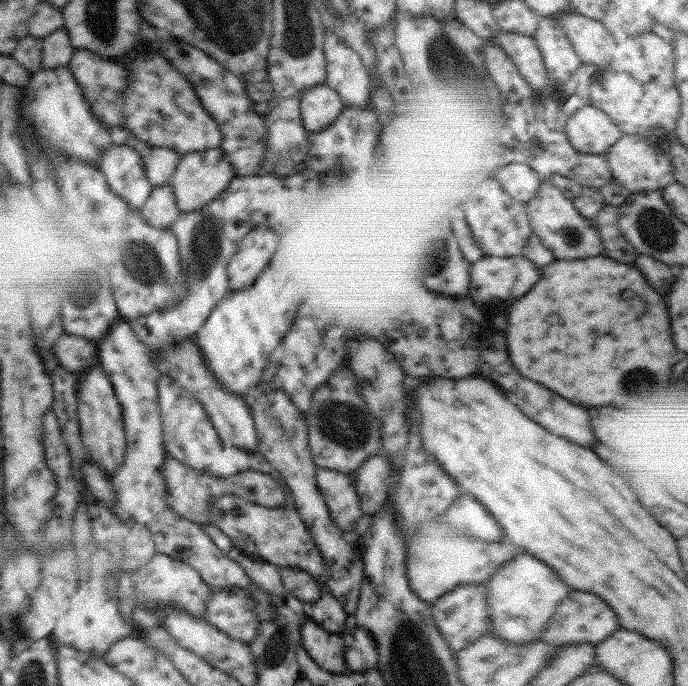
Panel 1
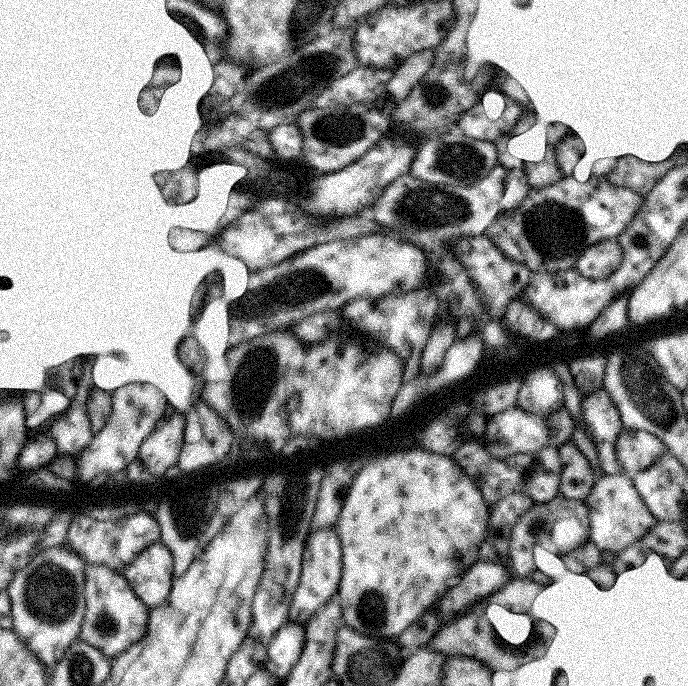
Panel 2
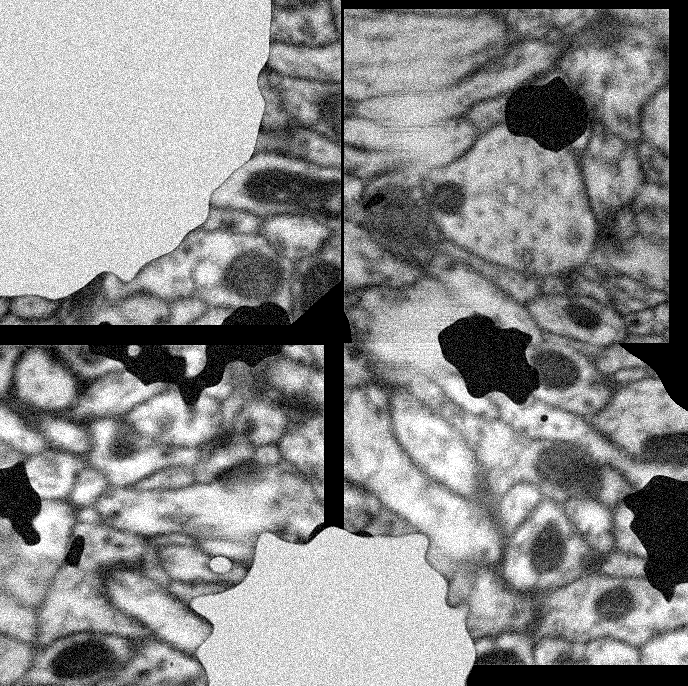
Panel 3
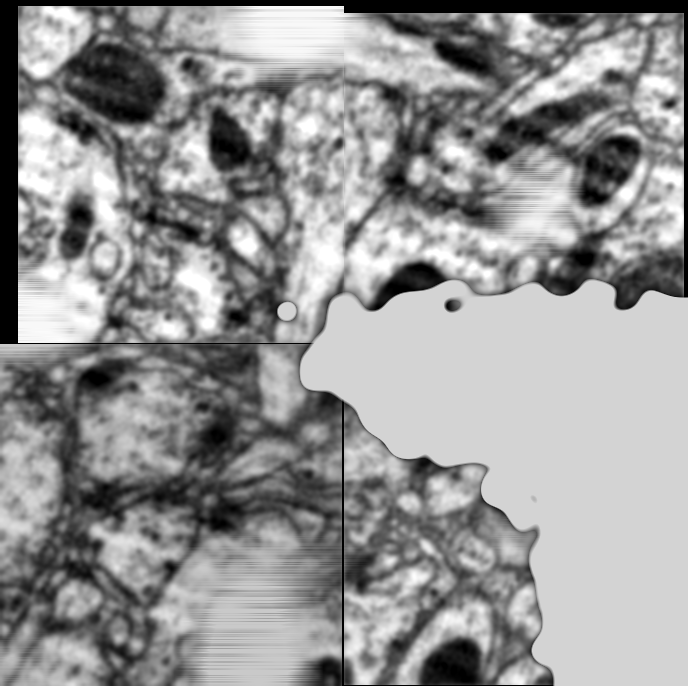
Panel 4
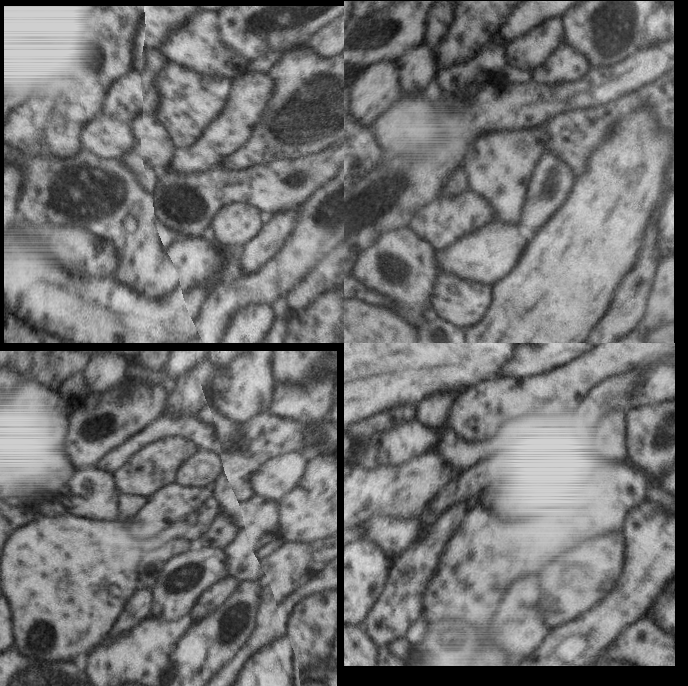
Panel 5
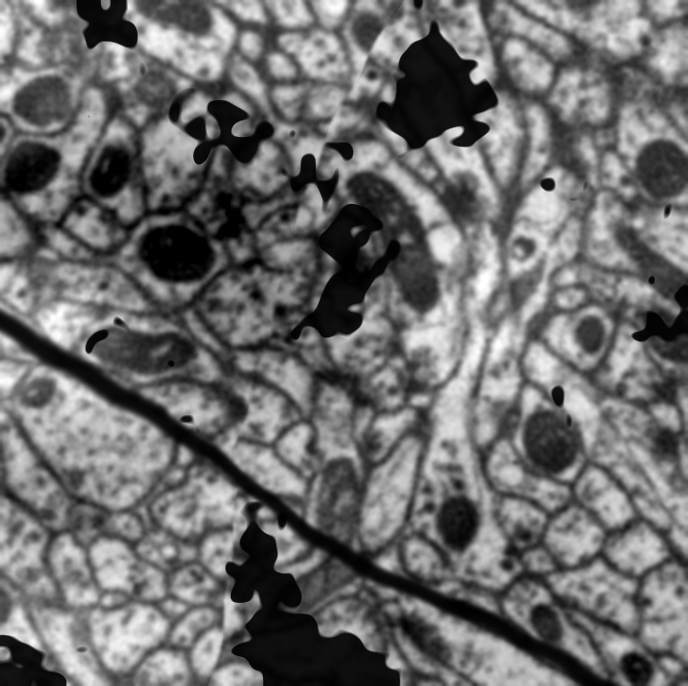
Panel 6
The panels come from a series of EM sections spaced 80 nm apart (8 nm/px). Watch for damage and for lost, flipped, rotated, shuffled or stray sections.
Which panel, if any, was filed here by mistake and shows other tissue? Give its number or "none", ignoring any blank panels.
4

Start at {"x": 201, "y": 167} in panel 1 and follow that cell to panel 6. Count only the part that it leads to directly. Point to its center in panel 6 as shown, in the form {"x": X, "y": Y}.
{"x": 523, "y": 523}

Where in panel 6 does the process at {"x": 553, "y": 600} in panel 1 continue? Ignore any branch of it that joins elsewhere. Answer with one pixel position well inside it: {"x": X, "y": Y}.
{"x": 88, "y": 222}

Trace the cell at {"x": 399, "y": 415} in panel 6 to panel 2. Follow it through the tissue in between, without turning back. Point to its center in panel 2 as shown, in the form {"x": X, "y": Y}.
{"x": 428, "y": 213}

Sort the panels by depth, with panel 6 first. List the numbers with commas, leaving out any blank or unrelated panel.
6, 2, 3, 5, 1

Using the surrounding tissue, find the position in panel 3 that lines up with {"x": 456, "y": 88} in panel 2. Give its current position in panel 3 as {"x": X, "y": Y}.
{"x": 630, "y": 618}

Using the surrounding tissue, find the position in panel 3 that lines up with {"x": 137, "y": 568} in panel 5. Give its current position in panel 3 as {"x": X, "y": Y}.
{"x": 563, "y": 265}

